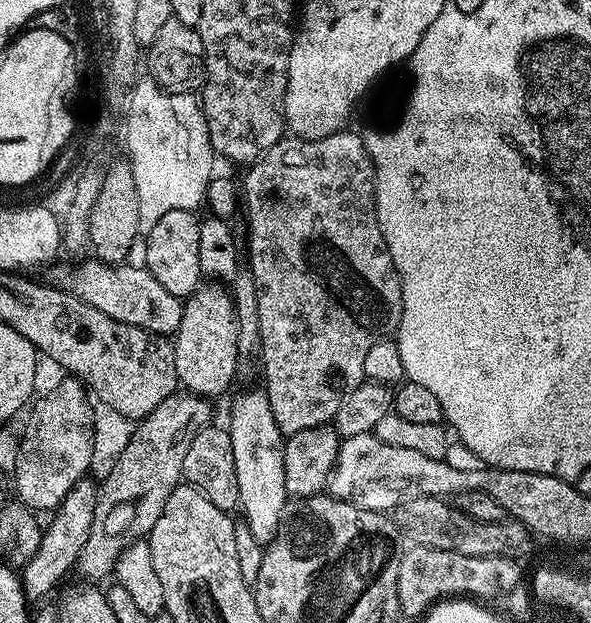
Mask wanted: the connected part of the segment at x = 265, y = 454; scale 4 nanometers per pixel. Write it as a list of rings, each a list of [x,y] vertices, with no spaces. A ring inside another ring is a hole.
[[[266,390],[245,391],[232,401],[229,430],[233,441],[233,462],[237,465],[238,510],[243,511],[242,522],[249,533],[257,537],[259,544],[266,545],[273,541],[277,525],[289,506],[283,468],[285,437],[281,429],[277,429],[277,421],[273,421],[273,409]]]

